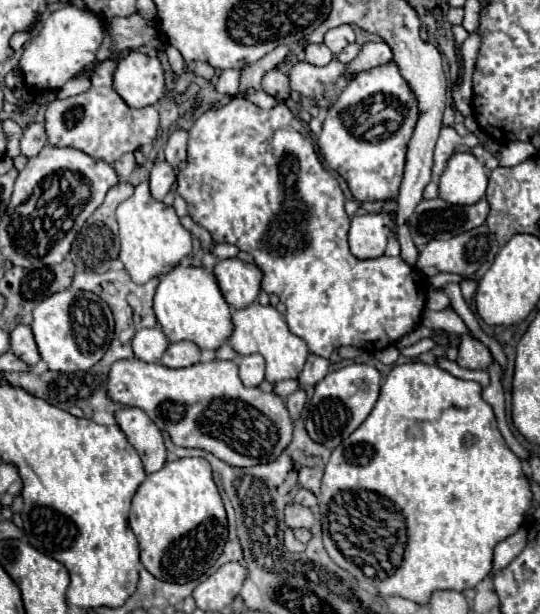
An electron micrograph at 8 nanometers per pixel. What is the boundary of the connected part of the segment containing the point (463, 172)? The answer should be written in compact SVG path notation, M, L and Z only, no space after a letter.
M454 152L440 176L440 198L448 204L476 204L485 197L486 166L472 152Z

